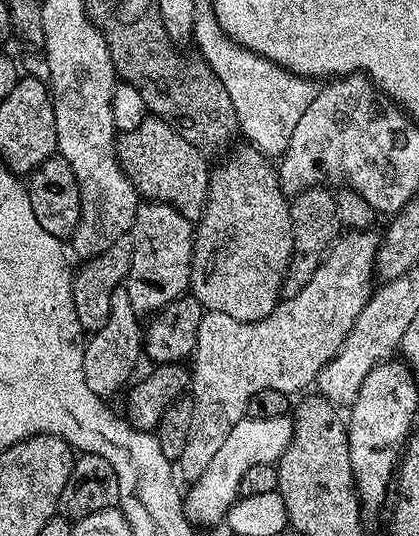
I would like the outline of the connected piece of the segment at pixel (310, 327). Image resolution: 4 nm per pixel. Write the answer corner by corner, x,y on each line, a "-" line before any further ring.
374,231
343,232
316,267
312,279
308,279
308,283
296,291
296,295
279,300
277,307
259,321
241,321
232,319
232,315
203,312
200,335
196,335
189,388
189,392
194,393
194,426
188,447
184,447
176,462
177,472
181,476
183,473
187,482
193,483
200,475
204,475
204,471
208,471
208,463
212,463
216,451
224,447
224,439
232,435
232,427
236,427
236,423
240,423
246,416
246,408
256,391
271,389
294,395
297,389
302,389
305,385
313,386
317,382
319,371
340,351
371,297
372,286
375,284
373,281
376,281
375,261
379,242
379,234
374,234

